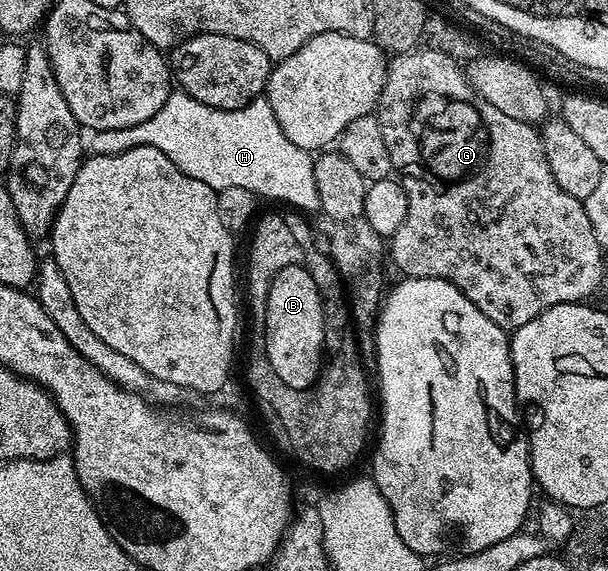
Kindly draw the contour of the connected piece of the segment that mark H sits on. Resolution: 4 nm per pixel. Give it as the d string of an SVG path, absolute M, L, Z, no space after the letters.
M174 91L170 93L167 103L163 103L163 107L159 107L159 111L155 111L155 115L151 115L151 119L143 119L143 123L135 123L131 127L99 129L92 136L93 138L90 141L88 138L87 149L95 157L99 155L119 155L123 151L131 151L131 147L155 147L159 151L163 151L163 155L167 155L167 159L171 159L171 163L175 163L175 167L179 167L179 171L191 175L191 179L199 179L199 183L207 183L207 187L211 187L214 191L220 191L227 187L247 187L247 191L256 193L258 198L270 197L273 201L286 201L289 207L297 211L306 211L305 209L317 211L321 208L319 191L315 185L314 158L311 156L310 150L295 147L295 143L291 143L291 139L287 139L287 135L283 135L283 127L279 127L279 123L275 119L275 111L271 111L271 103L265 100L264 96L256 97L251 103L244 105L242 109L216 109L215 107L207 107L207 103L199 103L199 99L195 99L190 93Z

